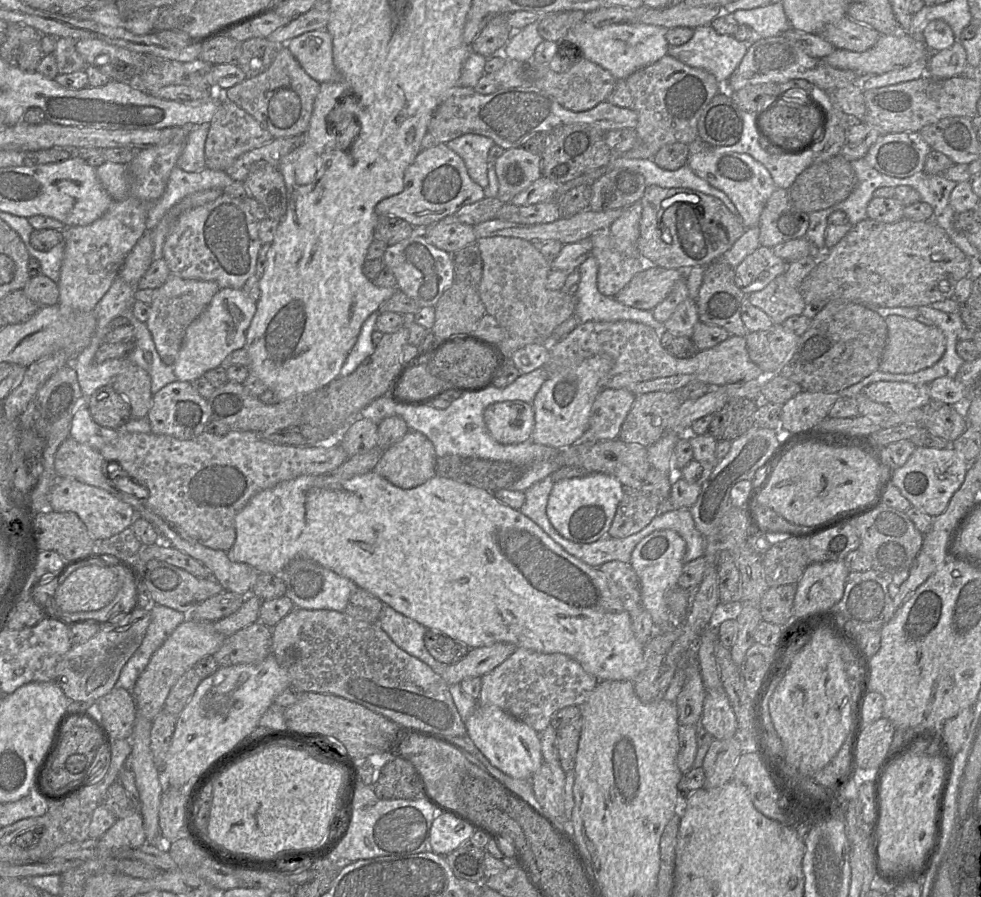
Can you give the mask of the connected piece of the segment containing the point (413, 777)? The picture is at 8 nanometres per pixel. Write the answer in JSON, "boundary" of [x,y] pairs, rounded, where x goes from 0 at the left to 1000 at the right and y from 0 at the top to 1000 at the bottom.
{"boundary":[[[415,844],[401,845],[389,855],[380,880],[388,891],[423,891],[430,887],[430,866]]]}

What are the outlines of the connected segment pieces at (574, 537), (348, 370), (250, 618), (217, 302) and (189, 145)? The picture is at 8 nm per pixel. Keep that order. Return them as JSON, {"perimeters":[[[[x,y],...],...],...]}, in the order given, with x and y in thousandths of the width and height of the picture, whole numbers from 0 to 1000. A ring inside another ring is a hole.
{"perimeters":[[[[615,527],[570,535],[563,542],[557,572],[561,583],[573,599],[587,605],[603,605],[620,599],[635,548],[636,542],[630,534]]],[[[384,346],[370,360],[364,381],[356,392],[347,414],[347,420],[355,419],[382,391],[379,371],[383,368],[383,358],[388,349]]],[[[253,662],[246,677],[232,688],[219,692],[216,696],[219,703],[229,710],[264,692],[264,679],[267,669],[259,662]]],[[[223,322],[207,348],[189,369],[176,409],[180,423],[196,426],[208,419],[212,412],[225,407],[236,391],[248,388],[251,382],[251,370],[261,344],[261,337],[253,331],[247,322]]],[[[204,138],[198,140],[180,140],[190,142],[192,144],[192,152],[189,157],[187,169],[180,178],[179,185],[190,192],[204,192],[209,186],[209,157],[211,155],[213,138]]]]}

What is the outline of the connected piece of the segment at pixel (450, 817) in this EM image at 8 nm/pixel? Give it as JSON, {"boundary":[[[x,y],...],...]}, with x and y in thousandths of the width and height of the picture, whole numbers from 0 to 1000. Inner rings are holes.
{"boundary":[[[448,905],[438,924],[439,949],[455,954],[478,938],[486,923],[467,907]]]}

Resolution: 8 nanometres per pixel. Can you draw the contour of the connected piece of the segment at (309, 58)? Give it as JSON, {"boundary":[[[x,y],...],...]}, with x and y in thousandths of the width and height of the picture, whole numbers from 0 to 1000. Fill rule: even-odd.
{"boundary":[[[332,33],[312,36],[291,50],[308,76],[325,93],[343,91],[348,84],[339,68],[339,45]]]}

